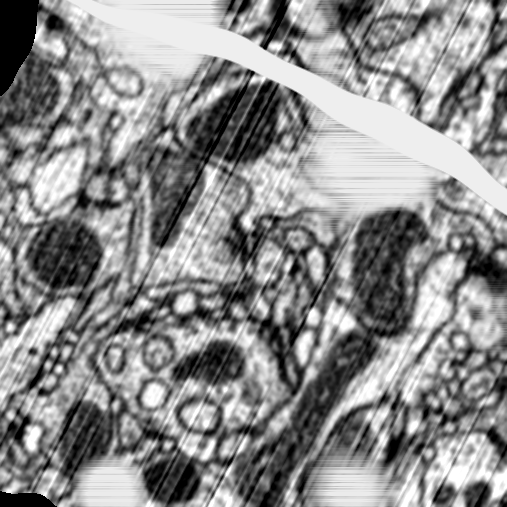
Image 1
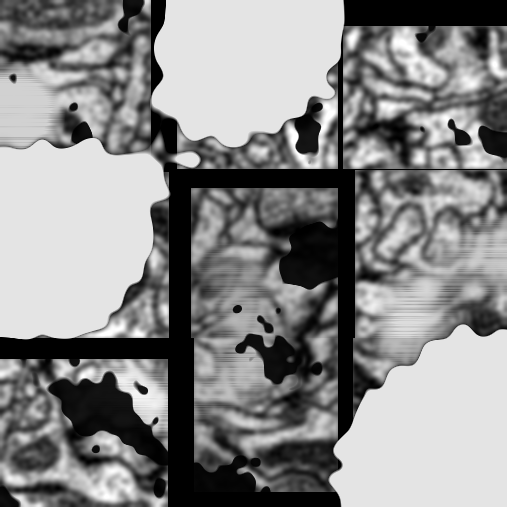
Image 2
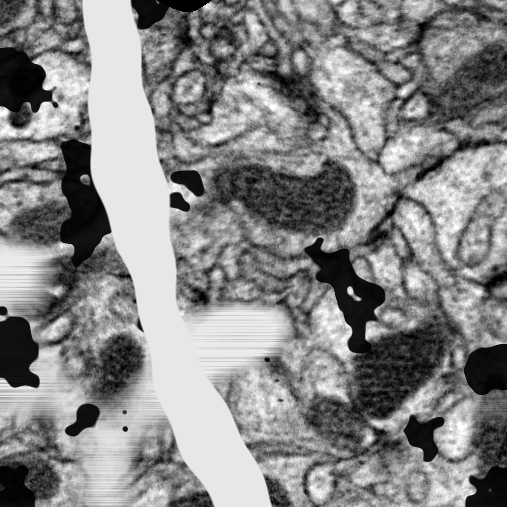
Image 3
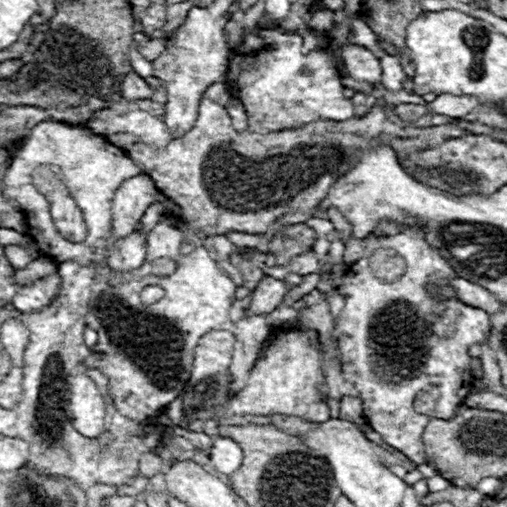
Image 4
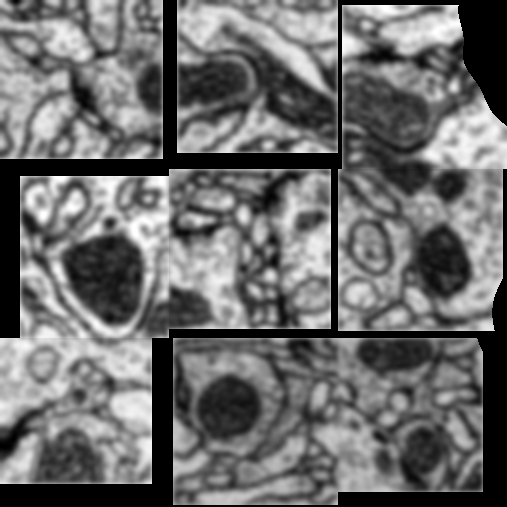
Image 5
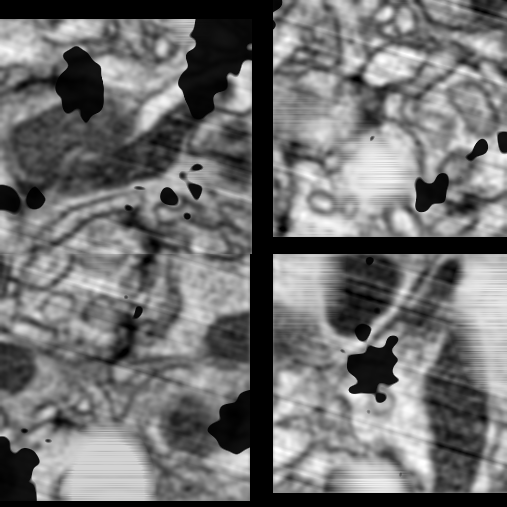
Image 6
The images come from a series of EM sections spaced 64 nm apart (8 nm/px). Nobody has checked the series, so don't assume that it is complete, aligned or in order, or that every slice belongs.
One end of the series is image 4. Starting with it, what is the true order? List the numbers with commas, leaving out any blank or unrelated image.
4, 3, 1, 5, 6, 2

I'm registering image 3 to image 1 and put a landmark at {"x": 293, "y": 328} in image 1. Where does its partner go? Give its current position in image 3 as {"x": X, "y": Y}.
{"x": 209, "y": 278}

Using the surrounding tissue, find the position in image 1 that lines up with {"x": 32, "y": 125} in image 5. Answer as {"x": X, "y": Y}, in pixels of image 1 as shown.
{"x": 391, "y": 78}

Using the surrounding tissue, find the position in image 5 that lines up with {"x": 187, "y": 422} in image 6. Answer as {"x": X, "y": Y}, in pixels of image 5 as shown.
{"x": 233, "y": 404}

